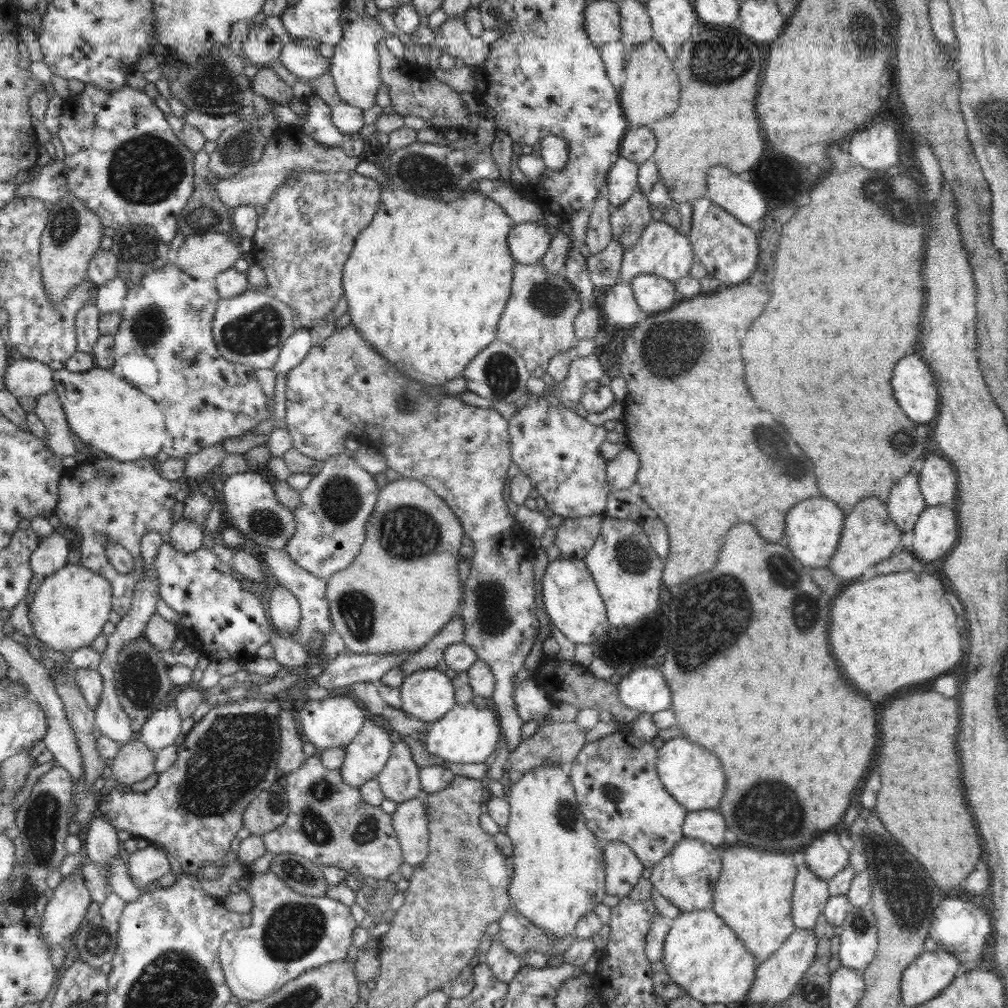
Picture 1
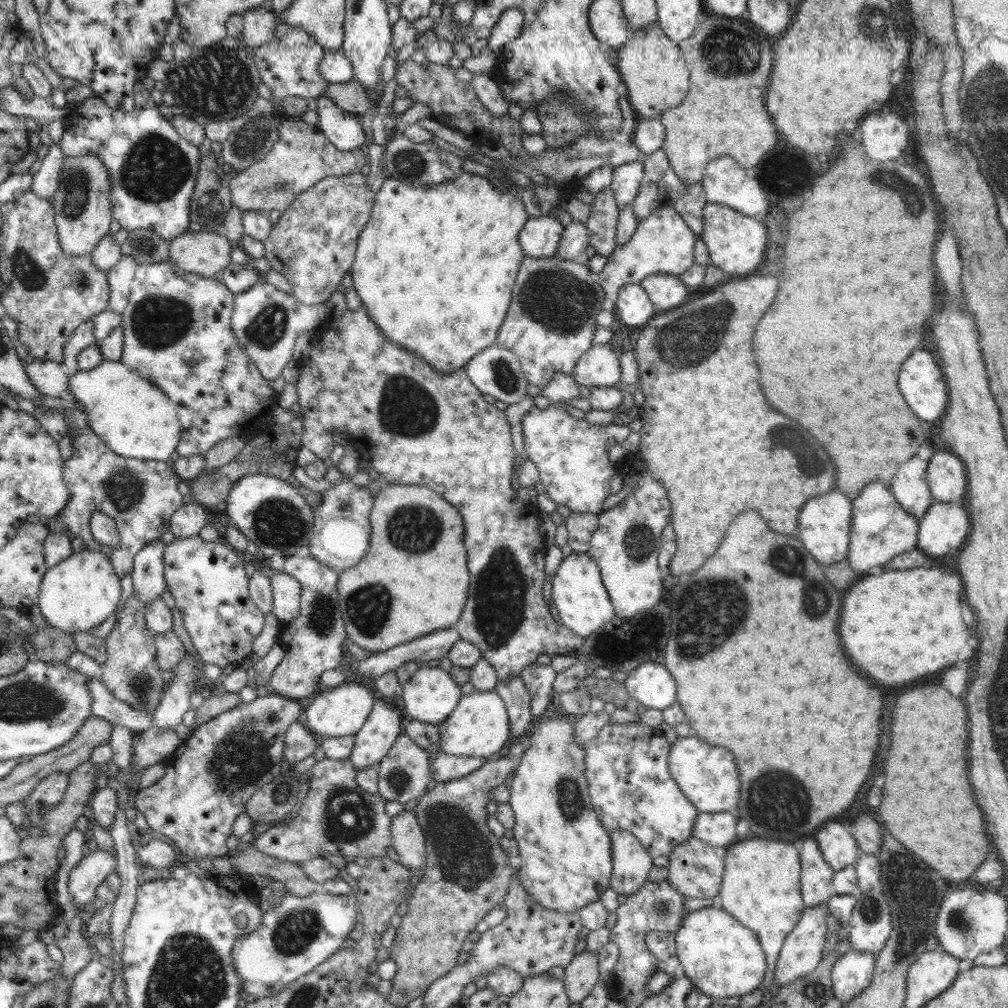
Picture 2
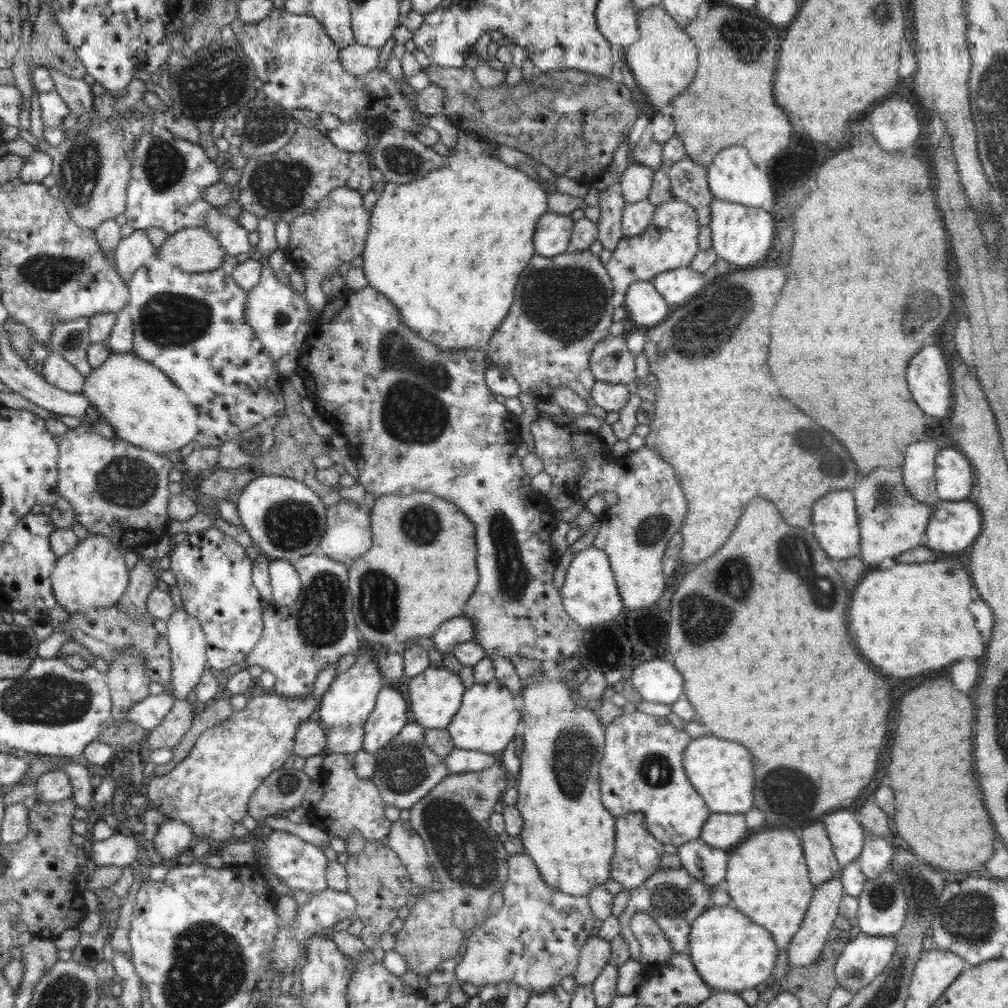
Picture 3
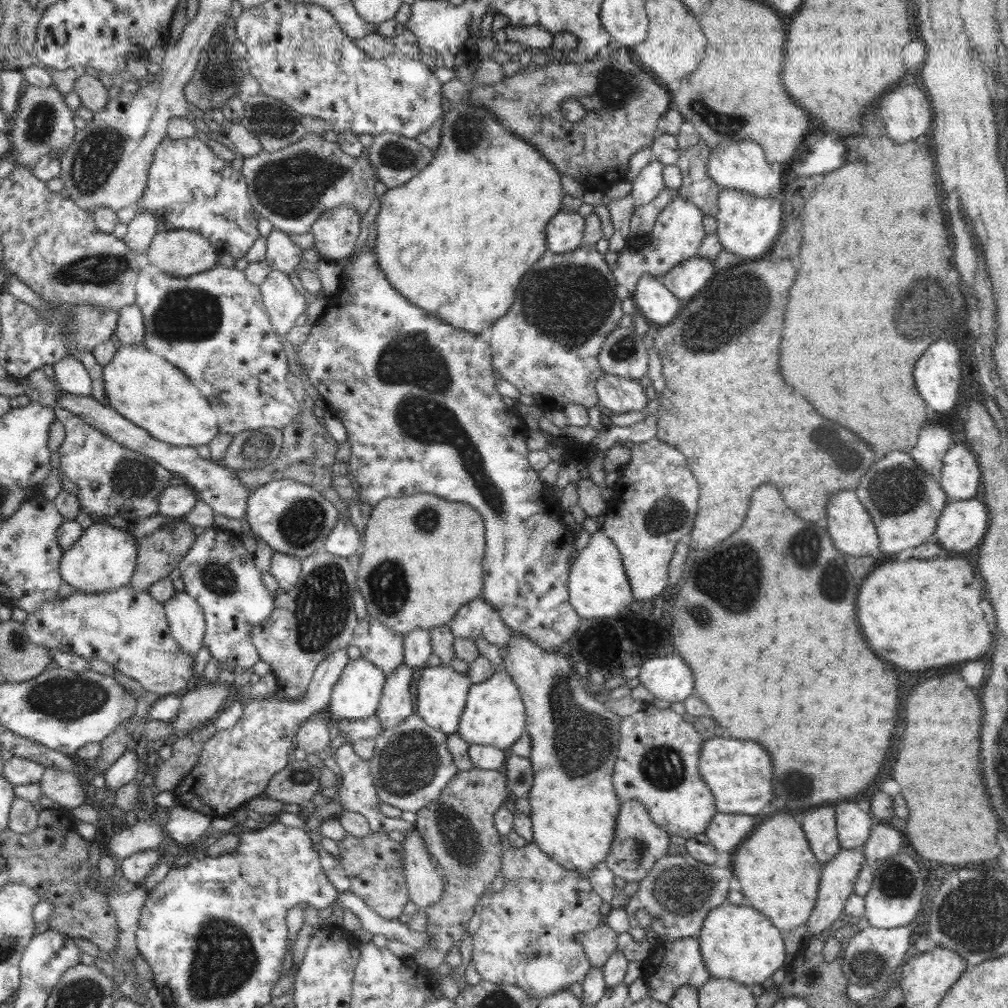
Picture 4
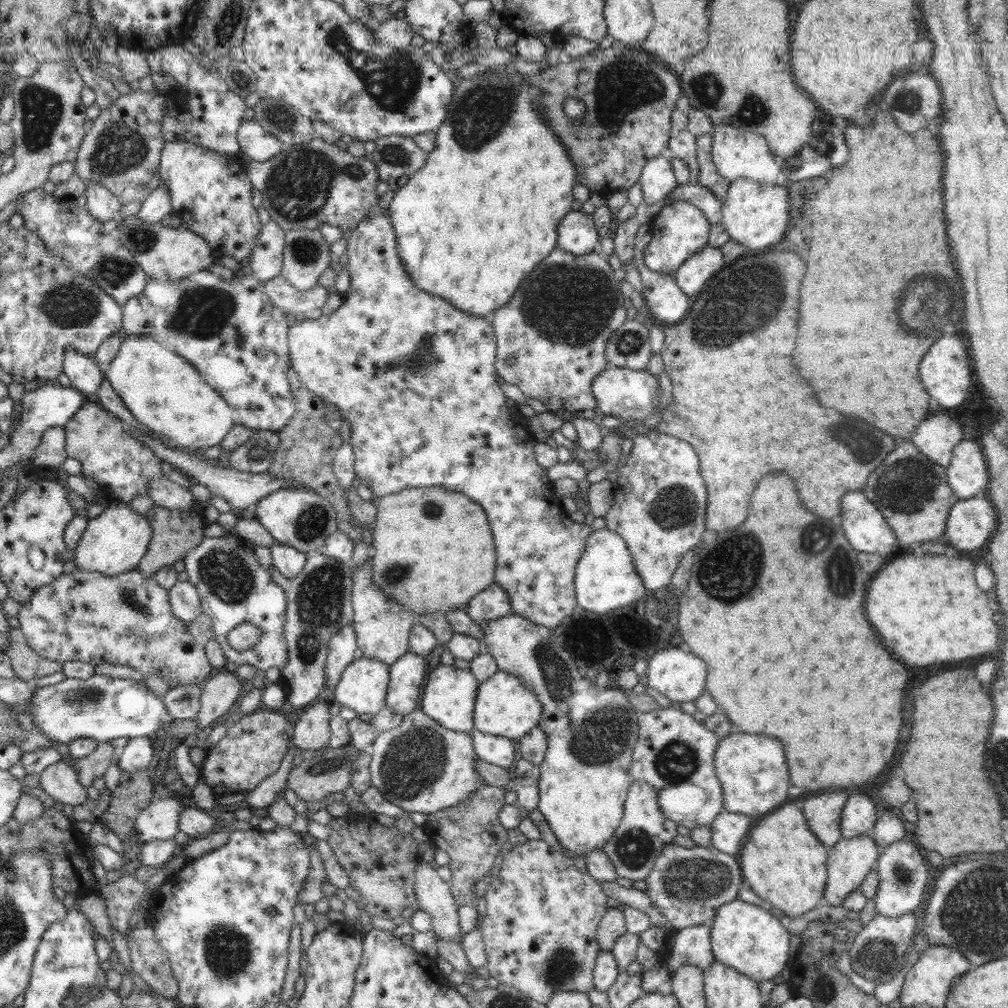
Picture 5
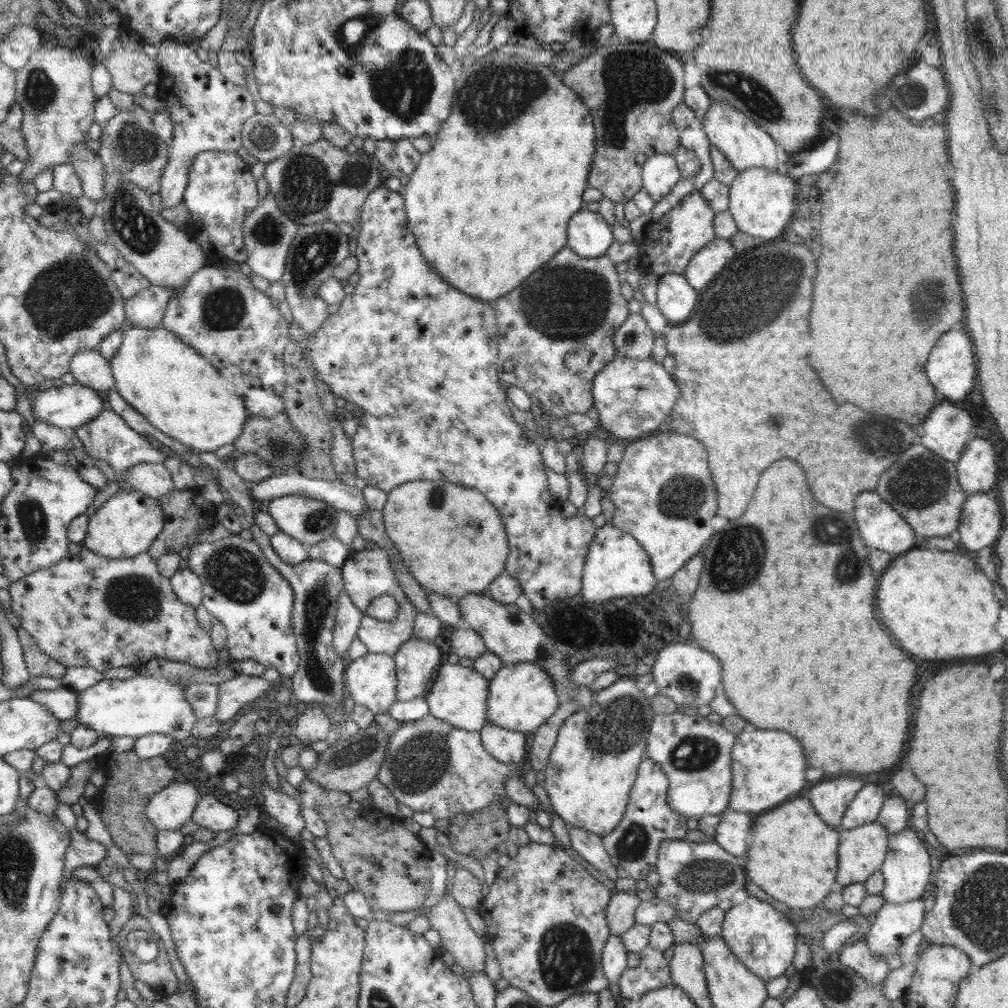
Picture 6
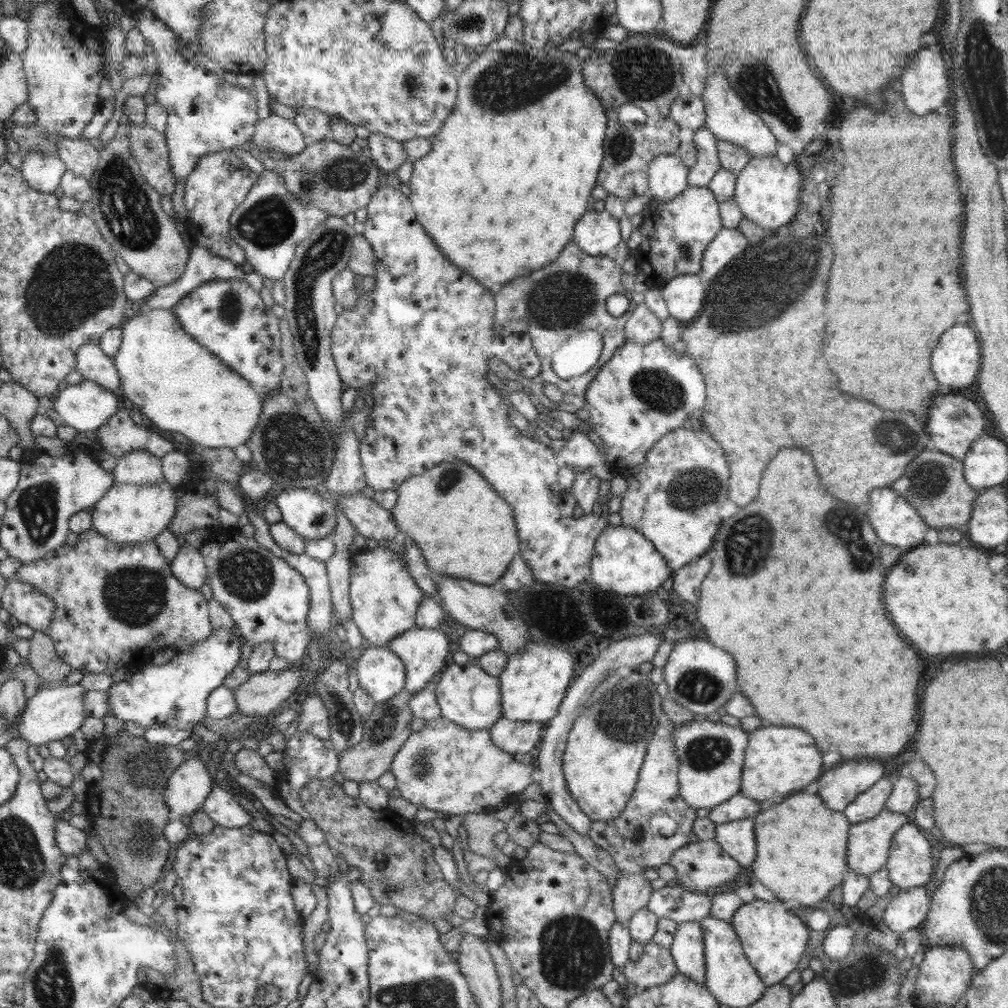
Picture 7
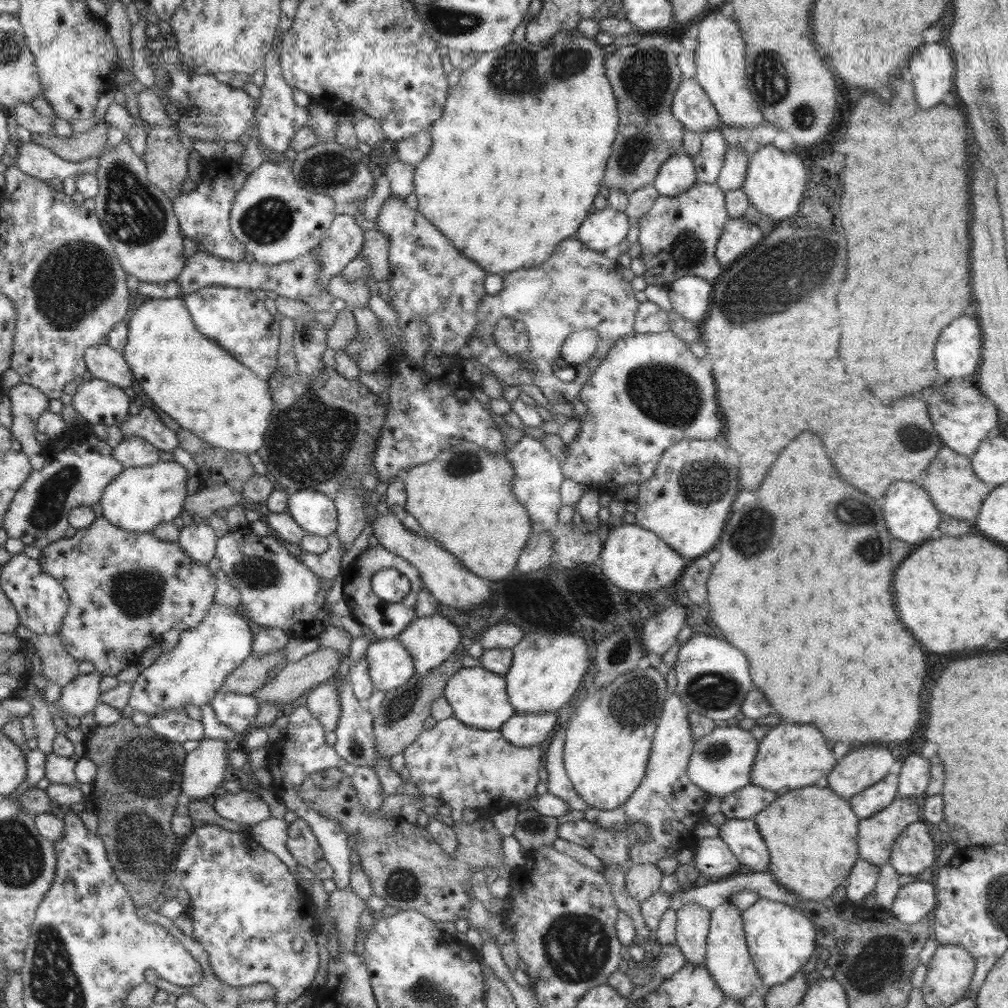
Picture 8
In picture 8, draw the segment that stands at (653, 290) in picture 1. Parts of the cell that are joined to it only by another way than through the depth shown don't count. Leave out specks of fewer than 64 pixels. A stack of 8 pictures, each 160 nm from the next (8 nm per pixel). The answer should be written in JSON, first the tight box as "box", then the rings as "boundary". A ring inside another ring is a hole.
{"box":[716,218,762,266],"boundary":[[[745,218],[728,219],[718,245],[716,246],[716,259],[719,259],[720,266],[728,266],[748,251],[750,246],[754,246],[762,238],[762,230],[758,225],[750,223]]]}

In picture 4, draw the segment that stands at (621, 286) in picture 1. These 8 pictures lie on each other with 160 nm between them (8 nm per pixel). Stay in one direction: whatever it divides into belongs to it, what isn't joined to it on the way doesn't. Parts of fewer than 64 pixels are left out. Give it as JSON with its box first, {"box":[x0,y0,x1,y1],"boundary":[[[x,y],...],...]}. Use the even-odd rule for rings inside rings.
{"box":[632,274,686,326],"boundary":[[[643,274],[632,293],[636,308],[642,310],[643,316],[652,326],[668,324],[686,300],[676,298],[657,277]]]}

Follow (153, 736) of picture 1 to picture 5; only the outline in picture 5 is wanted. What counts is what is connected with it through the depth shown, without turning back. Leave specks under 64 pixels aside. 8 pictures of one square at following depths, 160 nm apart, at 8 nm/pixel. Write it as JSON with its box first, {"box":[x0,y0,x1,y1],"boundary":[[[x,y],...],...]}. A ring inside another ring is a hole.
{"box":[168,581,201,626],"boundary":[[[176,581],[176,584],[168,590],[170,607],[176,619],[188,626],[201,614],[200,596],[196,587],[190,581]]]}

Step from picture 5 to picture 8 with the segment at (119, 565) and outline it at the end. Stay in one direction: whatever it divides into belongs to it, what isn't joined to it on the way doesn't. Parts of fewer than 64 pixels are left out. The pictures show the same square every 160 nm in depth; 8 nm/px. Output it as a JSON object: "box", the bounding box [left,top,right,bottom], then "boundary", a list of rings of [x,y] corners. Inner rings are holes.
{"box":[97,460,188,532],"boundary":[[[159,460],[150,466],[124,469],[101,494],[97,510],[110,524],[132,532],[152,532],[163,522],[181,516],[188,490],[186,468],[173,460]]]}

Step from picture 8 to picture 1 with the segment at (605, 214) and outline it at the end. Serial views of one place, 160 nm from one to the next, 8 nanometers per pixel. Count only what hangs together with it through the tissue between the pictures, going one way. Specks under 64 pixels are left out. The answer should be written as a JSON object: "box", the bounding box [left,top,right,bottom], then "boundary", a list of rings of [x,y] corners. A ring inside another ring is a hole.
{"box":[508,222,552,264],"boundary":[[[521,222],[508,233],[508,249],[516,263],[535,264],[546,256],[552,239],[545,223]]]}

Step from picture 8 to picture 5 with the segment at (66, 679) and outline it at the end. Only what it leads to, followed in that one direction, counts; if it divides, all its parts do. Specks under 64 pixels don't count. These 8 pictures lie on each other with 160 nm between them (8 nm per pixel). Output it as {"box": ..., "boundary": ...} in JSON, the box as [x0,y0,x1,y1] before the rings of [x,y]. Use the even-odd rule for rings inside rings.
{"box":[3,628,63,682],"boundary":[[[12,628],[10,630],[10,642],[8,642],[8,646],[3,647],[3,652],[6,655],[6,658],[10,659],[10,665],[12,669],[14,669],[14,673],[18,679],[22,681],[31,682],[32,680],[39,680],[42,677],[62,672],[63,664],[60,662],[54,662],[52,660],[48,660],[48,658],[42,658],[38,654],[36,654],[35,650],[32,650],[30,646],[26,643],[25,637],[23,633],[18,628]]]}

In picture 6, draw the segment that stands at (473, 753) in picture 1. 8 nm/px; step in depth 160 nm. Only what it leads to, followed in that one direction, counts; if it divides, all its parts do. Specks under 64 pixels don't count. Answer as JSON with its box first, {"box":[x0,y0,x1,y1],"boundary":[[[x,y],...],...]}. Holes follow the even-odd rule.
{"box":[487,662,563,733],"boundary":[[[528,662],[504,665],[490,679],[487,698],[487,719],[506,730],[534,733],[558,708],[563,700],[555,691],[553,680],[538,665]]]}

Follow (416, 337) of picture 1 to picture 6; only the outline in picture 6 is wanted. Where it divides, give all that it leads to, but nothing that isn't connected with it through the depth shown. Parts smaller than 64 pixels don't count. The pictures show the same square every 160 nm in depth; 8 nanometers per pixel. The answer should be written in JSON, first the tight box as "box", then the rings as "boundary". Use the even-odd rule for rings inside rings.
{"box":[402,50,596,304],"boundary":[[[494,50],[480,61],[475,60],[471,67],[464,68],[462,73],[456,76],[452,112],[449,118],[442,122],[442,128],[437,133],[432,149],[421,156],[418,167],[413,169],[408,183],[402,190],[409,228],[414,234],[416,247],[420,248],[420,253],[424,255],[424,261],[435,268],[450,286],[482,302],[494,304],[500,297],[518,288],[519,283],[528,278],[536,268],[546,264],[567,246],[568,221],[582,208],[583,193],[589,187],[588,176],[592,158],[596,154],[594,119],[581,98],[566,86],[559,76],[560,73],[554,71],[550,65],[526,61],[520,55],[516,55],[516,52]]]}

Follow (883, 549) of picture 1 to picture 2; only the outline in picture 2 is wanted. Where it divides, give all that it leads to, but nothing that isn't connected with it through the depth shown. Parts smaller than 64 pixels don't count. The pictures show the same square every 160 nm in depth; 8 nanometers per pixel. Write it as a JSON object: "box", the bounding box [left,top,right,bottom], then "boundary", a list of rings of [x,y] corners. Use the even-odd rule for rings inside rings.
{"box":[847,480,919,574],"boundary":[[[881,480],[868,483],[852,501],[852,522],[847,561],[855,570],[867,574],[874,566],[882,566],[895,556],[917,546],[919,519],[904,510]]]}

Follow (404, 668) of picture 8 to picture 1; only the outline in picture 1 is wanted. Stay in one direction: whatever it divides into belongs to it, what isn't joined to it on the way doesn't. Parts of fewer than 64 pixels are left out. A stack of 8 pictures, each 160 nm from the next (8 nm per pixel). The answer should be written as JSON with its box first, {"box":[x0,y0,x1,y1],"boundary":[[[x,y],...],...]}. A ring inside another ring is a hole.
{"box":[295,695,368,751],"boundary":[[[345,695],[320,700],[309,699],[305,706],[295,712],[295,715],[300,719],[302,735],[311,743],[311,748],[318,751],[335,747],[345,748],[360,733],[368,719],[363,707]]]}

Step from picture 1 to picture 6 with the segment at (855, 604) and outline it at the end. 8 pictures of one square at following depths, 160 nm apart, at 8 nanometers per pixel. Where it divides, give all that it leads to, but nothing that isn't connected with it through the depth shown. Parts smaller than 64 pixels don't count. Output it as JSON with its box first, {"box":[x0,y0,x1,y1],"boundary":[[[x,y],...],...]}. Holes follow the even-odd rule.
{"box":[876,543,1004,660],"boundary":[[[921,543],[914,548],[900,553],[898,558],[886,568],[880,578],[876,608],[884,620],[886,612],[886,628],[892,638],[898,640],[900,648],[924,658],[950,660],[958,656],[980,656],[998,650],[1004,644],[1004,638],[998,634],[998,612],[1000,602],[992,594],[992,581],[976,568],[976,564],[968,558],[968,553],[946,552],[942,550],[926,550]]]}

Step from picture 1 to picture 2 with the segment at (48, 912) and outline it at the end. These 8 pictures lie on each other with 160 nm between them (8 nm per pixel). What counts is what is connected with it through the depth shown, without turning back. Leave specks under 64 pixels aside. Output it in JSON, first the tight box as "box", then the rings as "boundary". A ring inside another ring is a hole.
{"box":[68,848,116,910],"boundary":[[[98,848],[88,856],[82,857],[76,868],[70,872],[68,892],[77,910],[81,904],[97,901],[96,889],[106,877],[115,872],[115,858],[116,854]]]}

